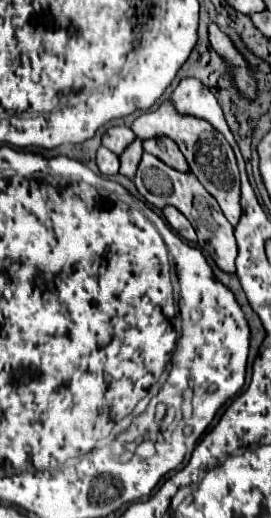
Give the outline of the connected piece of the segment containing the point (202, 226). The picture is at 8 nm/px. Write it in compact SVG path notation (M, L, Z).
M144 152L142 160L138 164L136 176L134 176L134 184L138 188L138 192L156 208L164 208L168 204L176 206L194 226L196 234L198 234L198 246L204 248L212 260L228 274L234 274L234 258L236 258L236 240L234 240L234 228L230 226L230 222L224 218L218 202L212 198L212 194L206 192L206 188L198 182L198 178L192 172L180 172L170 168L168 164L164 164L162 160L158 160L156 156Z

